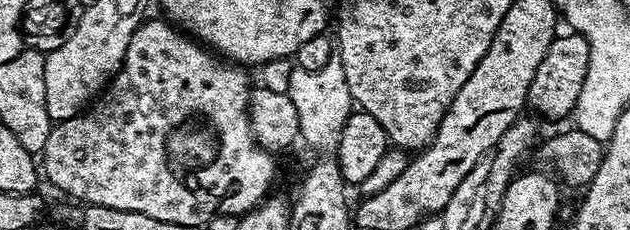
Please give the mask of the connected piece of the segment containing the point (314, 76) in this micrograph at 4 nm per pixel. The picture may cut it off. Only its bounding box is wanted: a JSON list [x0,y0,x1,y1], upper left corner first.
[258,46,353,154]

